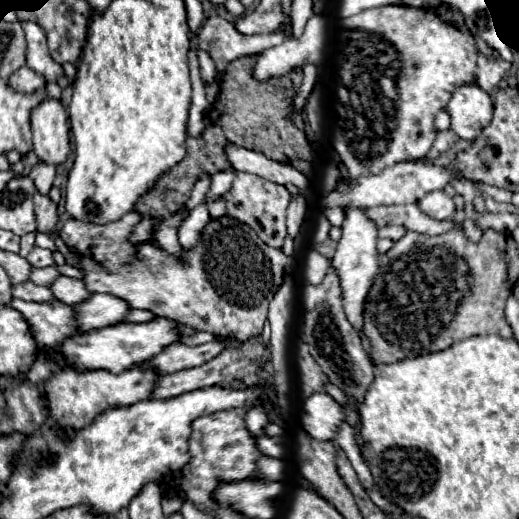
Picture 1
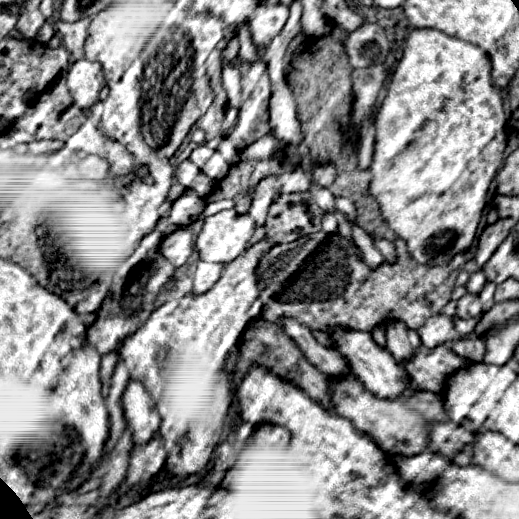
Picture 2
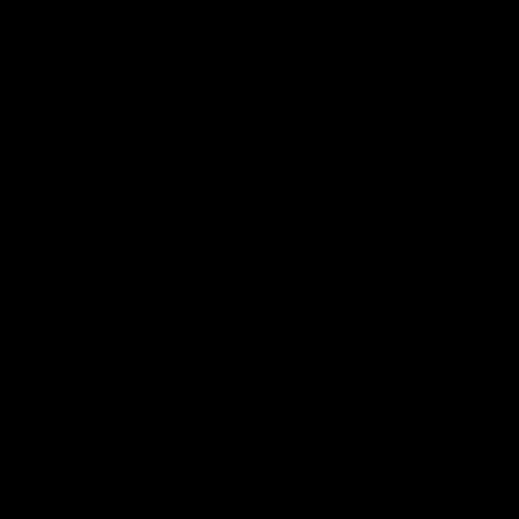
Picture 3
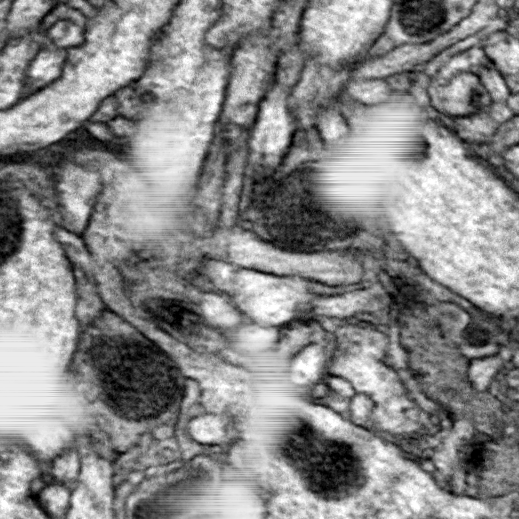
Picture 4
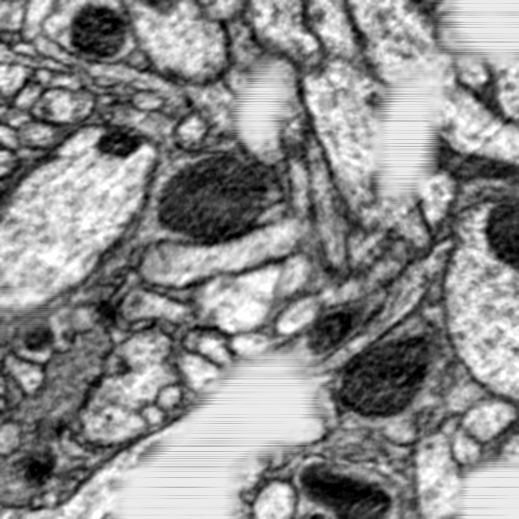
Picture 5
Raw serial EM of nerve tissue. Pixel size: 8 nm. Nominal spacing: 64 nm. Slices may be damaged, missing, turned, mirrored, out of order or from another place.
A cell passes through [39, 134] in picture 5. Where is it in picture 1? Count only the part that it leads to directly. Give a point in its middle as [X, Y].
[47, 217]

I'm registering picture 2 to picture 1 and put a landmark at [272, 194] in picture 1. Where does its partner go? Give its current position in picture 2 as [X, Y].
[282, 207]

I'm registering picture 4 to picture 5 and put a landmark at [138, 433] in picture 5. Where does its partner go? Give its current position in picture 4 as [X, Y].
[375, 426]

